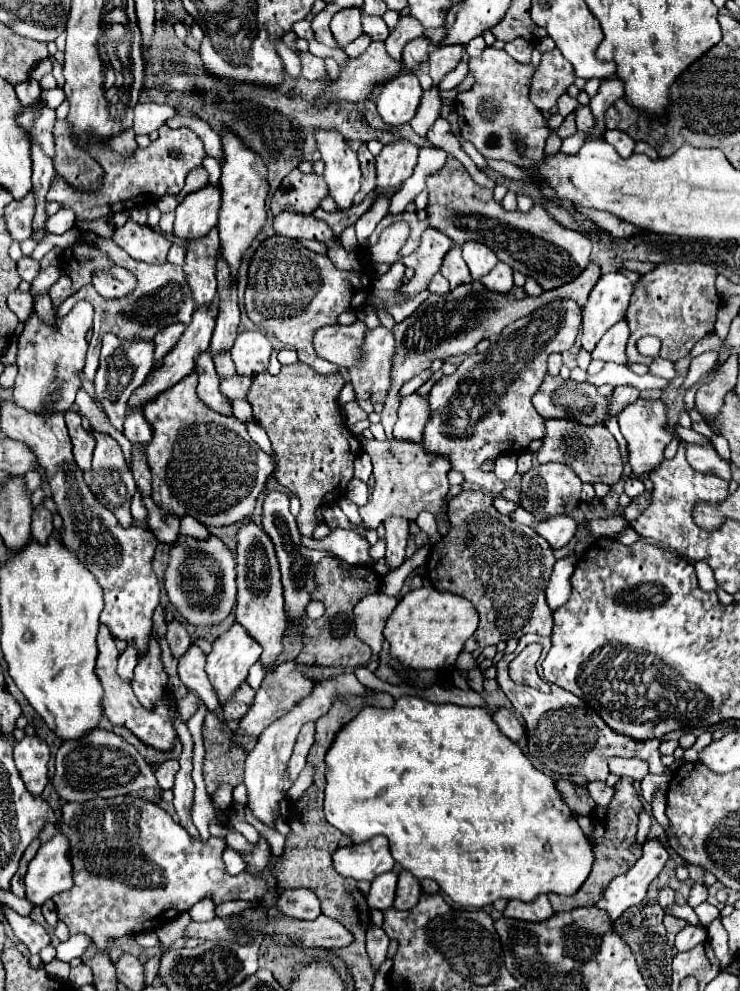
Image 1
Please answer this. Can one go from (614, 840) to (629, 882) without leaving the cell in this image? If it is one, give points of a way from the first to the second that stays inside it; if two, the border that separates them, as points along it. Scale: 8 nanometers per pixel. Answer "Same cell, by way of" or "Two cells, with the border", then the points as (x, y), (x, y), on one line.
Two cells, with the border (604, 894), (607, 886), (616, 877), (627, 873), (627, 870), (630, 870), (631, 866), (634, 866), (635, 862), (642, 856), (641, 846)

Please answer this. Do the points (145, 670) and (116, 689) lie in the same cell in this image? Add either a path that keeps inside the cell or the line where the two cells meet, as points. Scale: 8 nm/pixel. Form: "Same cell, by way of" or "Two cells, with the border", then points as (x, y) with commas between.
Two cells, with the border (131, 684), (135, 696), (144, 709), (154, 710), (155, 706), (165, 696)

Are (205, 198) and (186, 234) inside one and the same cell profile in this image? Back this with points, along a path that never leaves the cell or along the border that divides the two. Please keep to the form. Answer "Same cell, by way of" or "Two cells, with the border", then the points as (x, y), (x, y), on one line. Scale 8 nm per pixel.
Same cell, by way of (185, 227)

